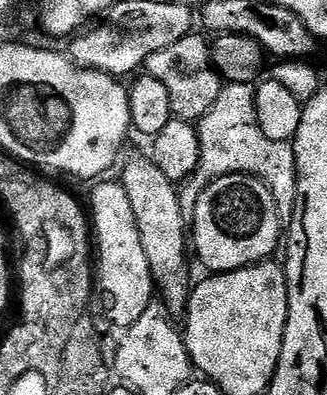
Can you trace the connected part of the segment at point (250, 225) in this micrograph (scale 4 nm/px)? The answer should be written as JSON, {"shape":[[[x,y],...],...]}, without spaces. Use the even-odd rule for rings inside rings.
{"shape":[[[228,174],[209,183],[197,197],[197,206],[191,212],[191,246],[196,261],[198,258],[209,269],[206,271],[226,274],[239,268],[256,266],[258,262],[272,259],[282,242],[281,213],[277,211],[273,193],[260,178],[247,174]]]}

